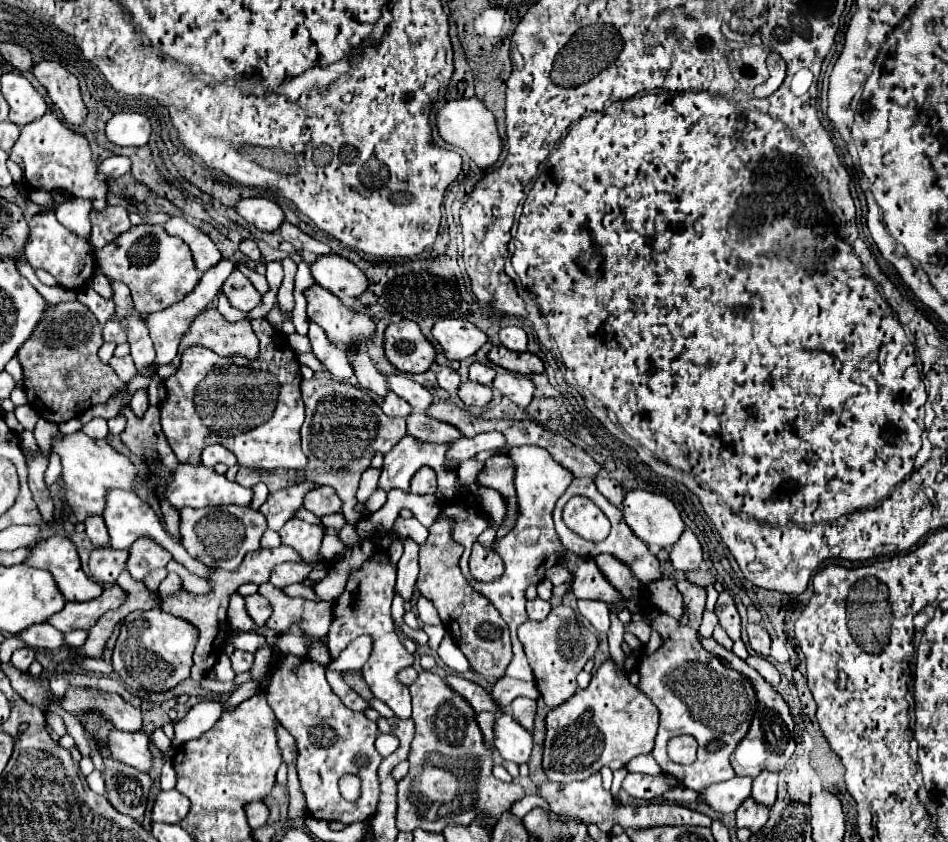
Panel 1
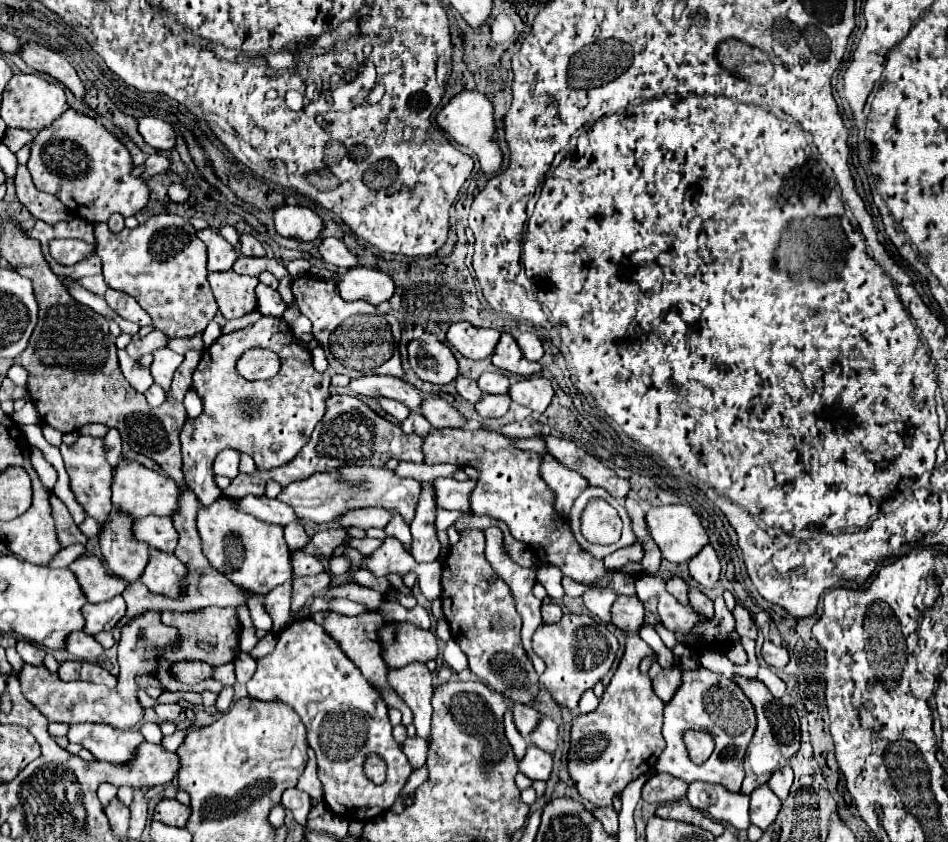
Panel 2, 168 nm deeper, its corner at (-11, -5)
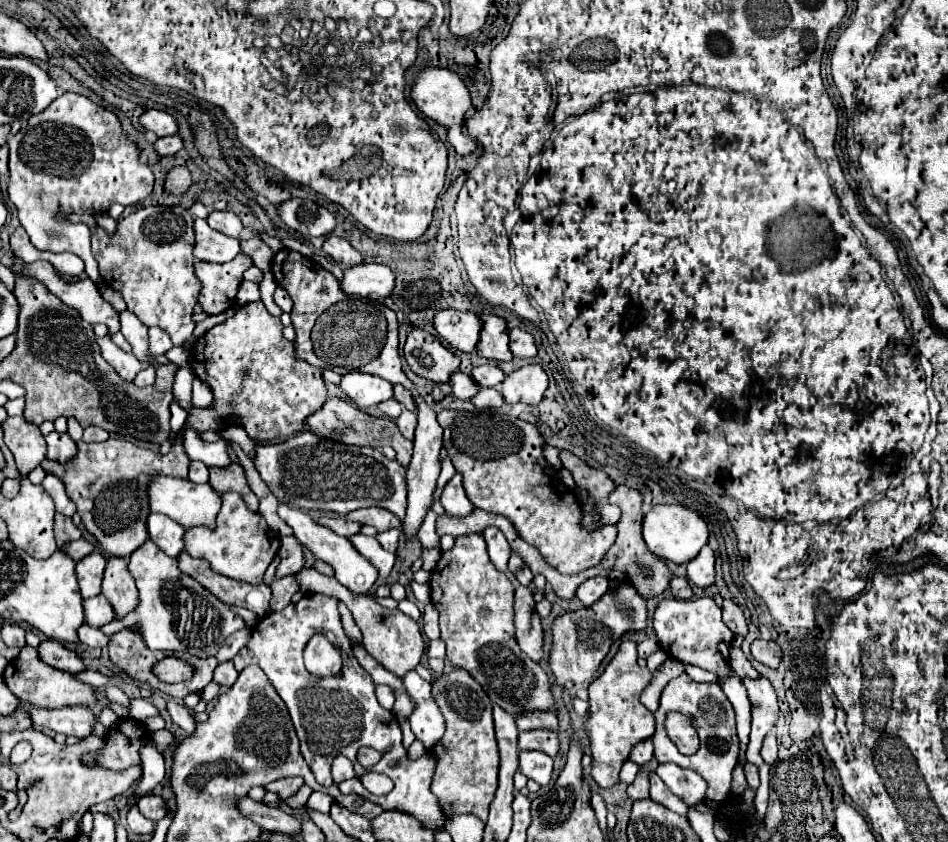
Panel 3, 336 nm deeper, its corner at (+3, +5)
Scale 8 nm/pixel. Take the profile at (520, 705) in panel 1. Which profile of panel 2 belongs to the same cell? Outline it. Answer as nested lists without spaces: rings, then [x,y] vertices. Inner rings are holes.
[[[544,717],[530,735],[530,743],[542,751],[554,753],[558,747],[558,725],[550,717]]]

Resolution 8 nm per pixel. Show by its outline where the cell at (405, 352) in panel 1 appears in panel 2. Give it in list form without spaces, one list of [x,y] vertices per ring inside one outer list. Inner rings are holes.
[[[424,335],[408,345],[414,373],[428,383],[446,385],[458,377],[458,361],[452,351],[434,335]]]

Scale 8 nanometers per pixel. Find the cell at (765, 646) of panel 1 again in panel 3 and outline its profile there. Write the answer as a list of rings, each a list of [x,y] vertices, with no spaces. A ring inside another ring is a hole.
[[[756,639],[752,643],[752,657],[764,665],[768,665],[770,669],[776,669],[782,657],[780,647],[774,641],[764,641],[764,639]]]

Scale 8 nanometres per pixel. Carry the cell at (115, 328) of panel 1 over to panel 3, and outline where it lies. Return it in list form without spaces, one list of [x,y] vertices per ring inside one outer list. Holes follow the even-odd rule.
[[[150,327],[148,329],[148,349],[154,355],[162,355],[172,347],[172,341],[168,337],[168,333],[164,333],[164,329],[160,327]]]

